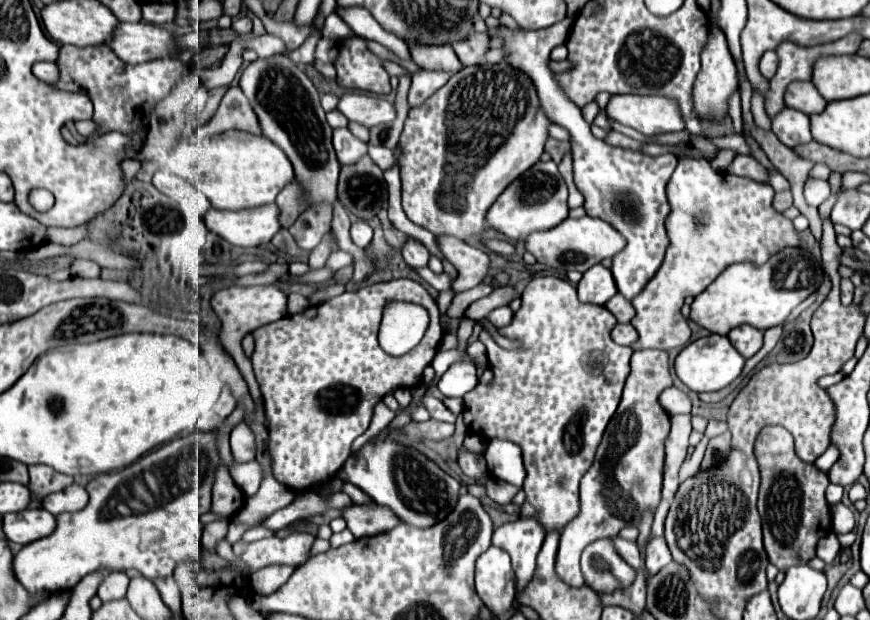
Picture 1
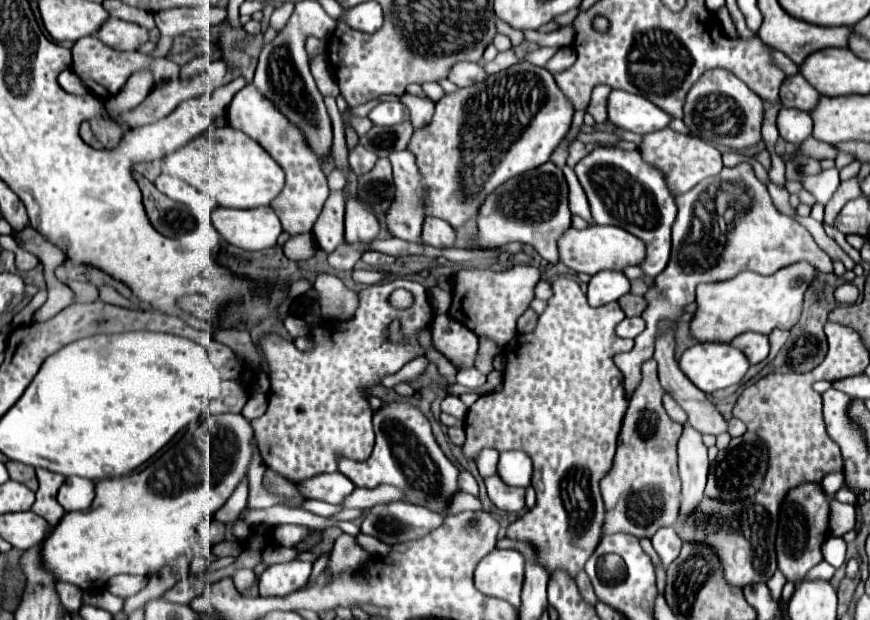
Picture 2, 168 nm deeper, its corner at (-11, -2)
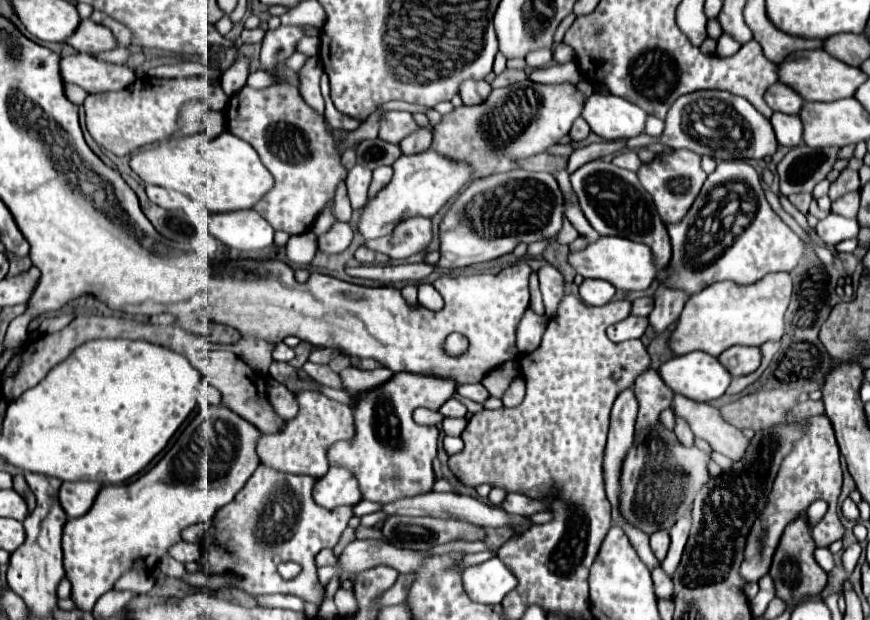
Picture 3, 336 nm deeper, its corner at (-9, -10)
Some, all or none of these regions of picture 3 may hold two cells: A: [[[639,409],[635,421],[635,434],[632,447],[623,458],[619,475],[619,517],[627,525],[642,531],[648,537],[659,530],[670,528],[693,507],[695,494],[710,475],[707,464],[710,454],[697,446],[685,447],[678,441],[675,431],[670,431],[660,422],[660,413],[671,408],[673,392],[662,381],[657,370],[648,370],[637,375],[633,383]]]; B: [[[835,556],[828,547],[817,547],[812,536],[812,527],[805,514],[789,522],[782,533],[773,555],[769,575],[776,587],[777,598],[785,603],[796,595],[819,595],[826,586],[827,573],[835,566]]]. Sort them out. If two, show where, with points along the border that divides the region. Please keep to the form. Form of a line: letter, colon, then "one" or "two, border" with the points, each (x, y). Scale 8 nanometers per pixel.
A: one
B: two, border (817, 547), (813, 552), (814, 559), (827, 572)

